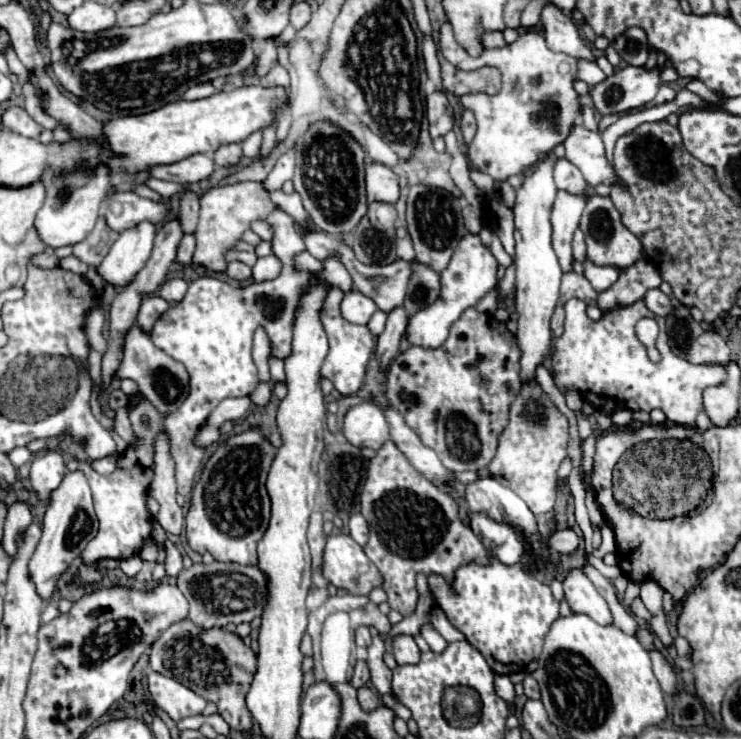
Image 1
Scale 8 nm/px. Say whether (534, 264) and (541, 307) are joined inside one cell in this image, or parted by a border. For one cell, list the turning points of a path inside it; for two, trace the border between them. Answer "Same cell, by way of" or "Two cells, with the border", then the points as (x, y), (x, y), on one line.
Same cell, by way of (535, 287)

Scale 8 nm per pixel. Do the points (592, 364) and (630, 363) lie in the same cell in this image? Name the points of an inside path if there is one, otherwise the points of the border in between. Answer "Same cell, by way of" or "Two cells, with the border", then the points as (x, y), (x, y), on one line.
Same cell, by way of (611, 367)

